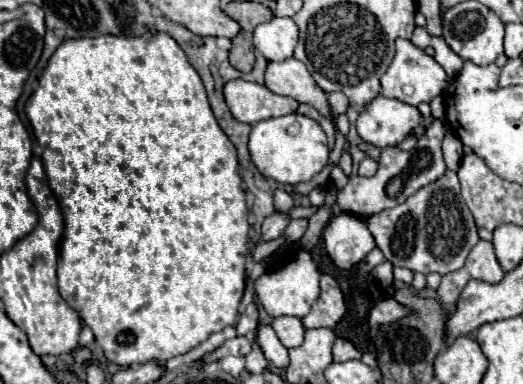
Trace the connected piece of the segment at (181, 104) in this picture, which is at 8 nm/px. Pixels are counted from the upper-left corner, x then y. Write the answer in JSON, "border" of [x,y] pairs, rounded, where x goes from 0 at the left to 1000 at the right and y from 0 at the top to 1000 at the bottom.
{"border":[[[281,83],[266,99],[189,94],[120,109],[82,182],[75,229],[52,260],[48,297],[63,328],[75,380],[86,385],[78,411],[90,474],[109,510],[124,568],[124,609],[113,672],[117,771],[178,859],[182,885],[197,906],[208,943],[243,958],[250,948],[277,948],[289,938],[323,938],[342,922],[358,922],[392,891],[407,865],[423,865],[426,854],[453,839],[457,792],[468,755],[468,682],[476,661],[476,547],[468,531],[468,495],[461,484],[465,469],[457,453],[461,443],[453,396],[407,302],[380,193],[369,182],[354,135],[327,94],[308,83]]]}

